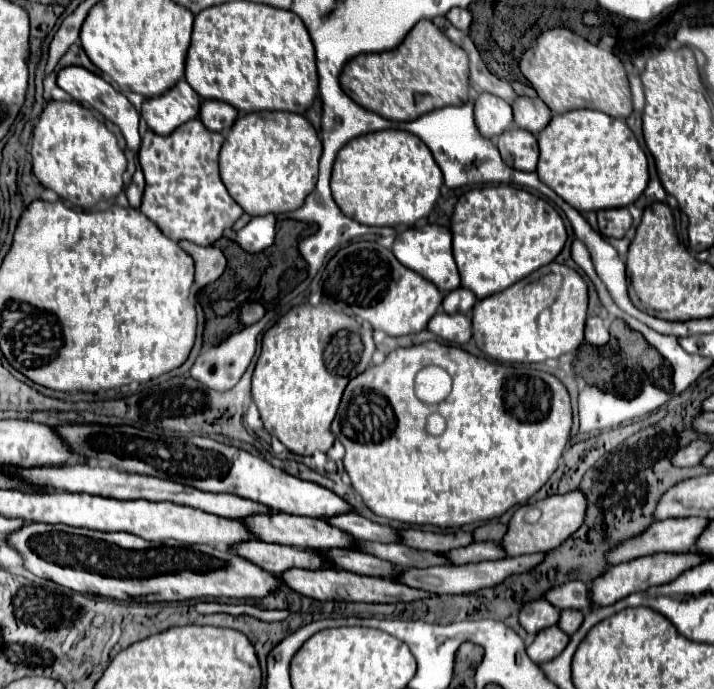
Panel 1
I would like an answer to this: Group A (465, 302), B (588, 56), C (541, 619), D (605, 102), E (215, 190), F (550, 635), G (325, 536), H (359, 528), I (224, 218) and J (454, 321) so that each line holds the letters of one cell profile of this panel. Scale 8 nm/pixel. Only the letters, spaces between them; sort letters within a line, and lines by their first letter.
A
B D
C
E I
F
G
H
J

